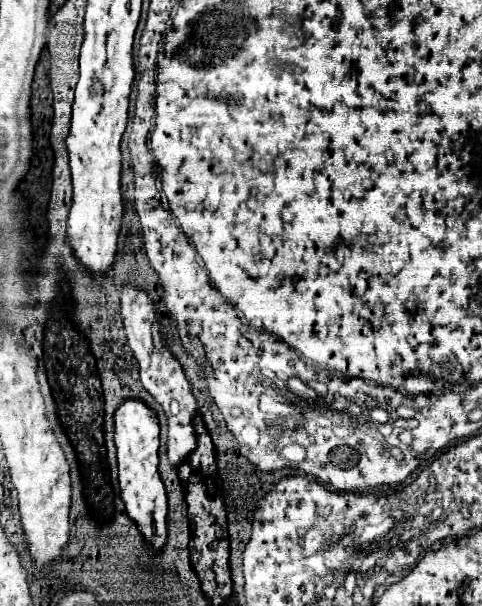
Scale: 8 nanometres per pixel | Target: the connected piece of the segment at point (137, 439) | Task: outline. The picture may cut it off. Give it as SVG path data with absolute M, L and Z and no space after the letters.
M124 400L114 412L114 444L118 454L118 476L120 476L120 492L122 502L144 538L152 544L154 550L162 550L166 544L166 492L158 474L158 416L150 410L142 400Z

